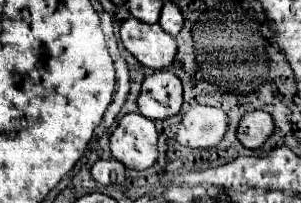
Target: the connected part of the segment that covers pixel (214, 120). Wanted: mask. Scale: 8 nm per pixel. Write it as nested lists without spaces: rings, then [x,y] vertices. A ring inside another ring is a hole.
[[[194,105],[186,111],[176,127],[174,139],[180,145],[208,149],[222,141],[228,129],[228,115],[218,107]]]

